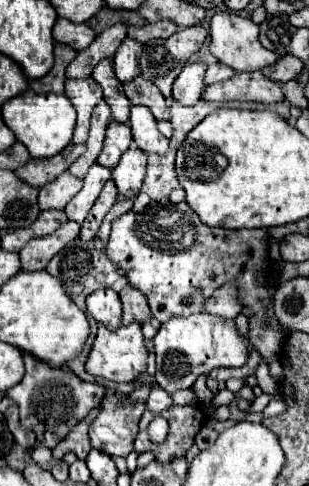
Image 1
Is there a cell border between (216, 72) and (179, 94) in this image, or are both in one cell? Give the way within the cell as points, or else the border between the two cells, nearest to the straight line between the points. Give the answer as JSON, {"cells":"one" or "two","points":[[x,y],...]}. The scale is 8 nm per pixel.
{"cells":"two","points":[[207,86],[205,84],[204,79],[209,65]]}

